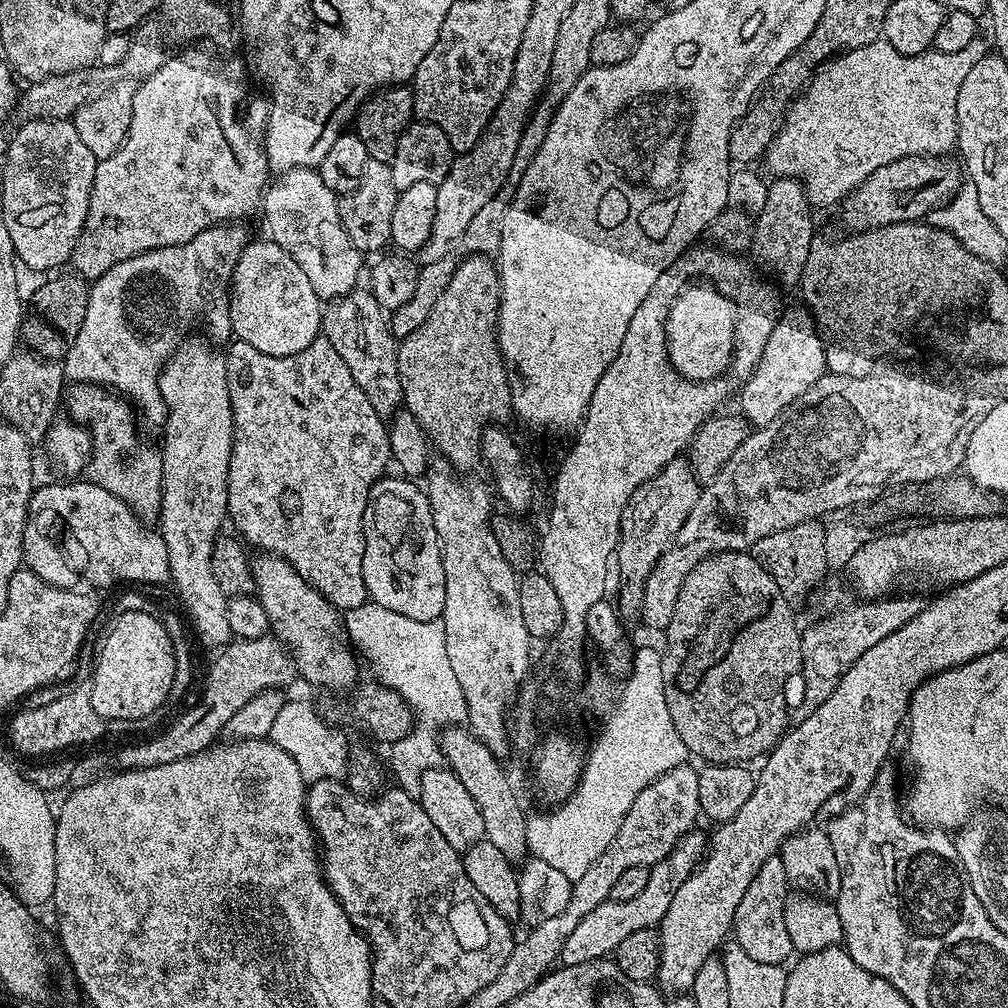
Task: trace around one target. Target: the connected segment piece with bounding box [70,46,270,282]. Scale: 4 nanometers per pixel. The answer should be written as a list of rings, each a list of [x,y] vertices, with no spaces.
[[[188,46],[185,48],[188,49],[178,53],[177,56],[169,55],[164,64],[158,67],[158,70],[139,81],[134,96],[134,110],[130,118],[128,139],[121,144],[117,152],[110,154],[110,158],[97,163],[94,182],[90,190],[90,206],[86,214],[86,222],[83,230],[80,231],[80,237],[74,246],[70,261],[71,267],[76,267],[73,269],[89,282],[106,274],[106,270],[110,270],[110,266],[114,266],[126,258],[134,258],[134,254],[142,254],[146,250],[154,250],[162,246],[185,244],[198,234],[202,234],[202,230],[213,228],[215,224],[243,221],[245,219],[243,216],[248,216],[255,208],[257,211],[261,207],[264,193],[270,183],[268,159],[264,153],[261,137],[259,135],[252,136],[251,130],[240,121],[240,116],[236,113],[236,104],[242,103],[244,95],[248,92],[248,72],[244,69],[243,62],[236,56],[230,57],[229,60],[220,61],[215,56],[215,54],[217,55],[215,51],[212,53],[204,49],[207,47]]]

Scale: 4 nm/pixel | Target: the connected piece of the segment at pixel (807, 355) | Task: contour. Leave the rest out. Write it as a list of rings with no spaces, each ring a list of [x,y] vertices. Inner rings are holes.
[[[785,307],[780,313],[780,320],[770,333],[766,341],[762,356],[758,359],[756,369],[744,388],[738,393],[740,400],[739,415],[748,421],[749,425],[756,428],[765,428],[790,402],[802,398],[818,378],[825,375],[824,343],[820,341],[820,330],[816,327],[807,307]]]

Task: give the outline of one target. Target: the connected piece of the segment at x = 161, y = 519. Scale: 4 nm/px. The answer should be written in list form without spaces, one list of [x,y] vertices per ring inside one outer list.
[[[188,338],[168,357],[160,369],[160,398],[164,402],[166,415],[162,421],[164,428],[164,481],[162,482],[162,503],[158,517],[158,531],[166,542],[168,574],[171,583],[176,583],[176,592],[184,603],[191,631],[204,644],[224,646],[233,639],[230,621],[226,619],[226,602],[222,586],[214,578],[210,566],[212,544],[221,535],[220,523],[225,523],[228,515],[228,467],[232,453],[232,403],[228,389],[226,362],[221,353],[211,348],[202,339]]]

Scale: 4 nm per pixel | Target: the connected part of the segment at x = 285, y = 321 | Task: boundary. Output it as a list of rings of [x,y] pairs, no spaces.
[[[271,238],[263,239],[249,241],[235,264],[229,288],[233,335],[256,350],[296,354],[321,333],[322,301],[293,256]]]

